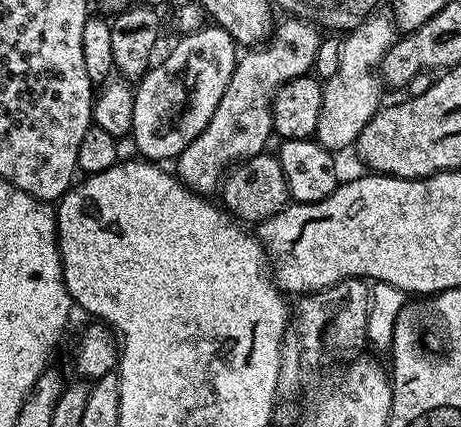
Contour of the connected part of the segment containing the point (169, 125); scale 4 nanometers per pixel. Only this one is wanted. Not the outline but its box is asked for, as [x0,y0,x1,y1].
[132,26,236,162]

